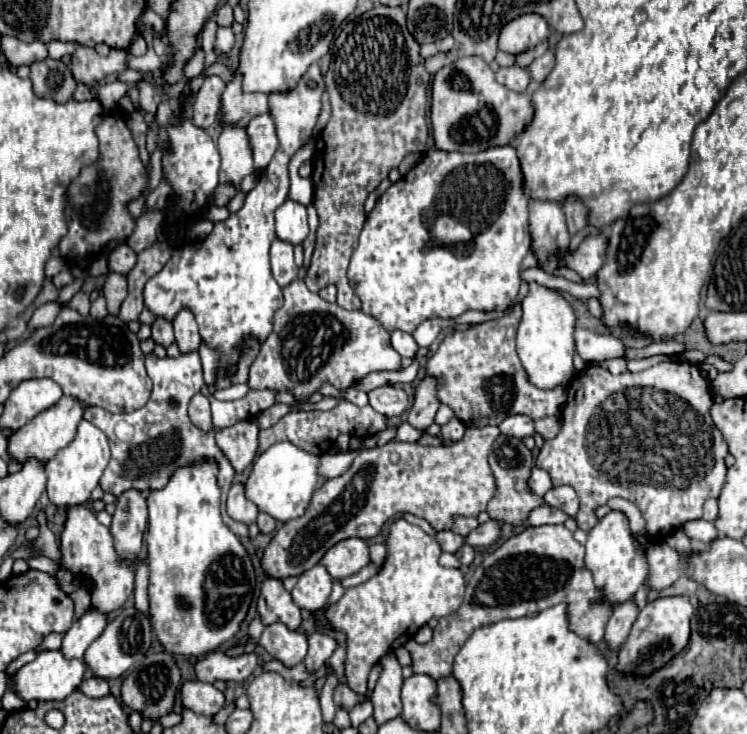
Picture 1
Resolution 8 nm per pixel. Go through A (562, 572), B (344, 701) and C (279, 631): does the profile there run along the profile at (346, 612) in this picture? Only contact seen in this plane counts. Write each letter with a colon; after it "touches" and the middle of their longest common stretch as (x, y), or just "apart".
A: touches (460, 604)
B: touches (353, 690)
C: apart

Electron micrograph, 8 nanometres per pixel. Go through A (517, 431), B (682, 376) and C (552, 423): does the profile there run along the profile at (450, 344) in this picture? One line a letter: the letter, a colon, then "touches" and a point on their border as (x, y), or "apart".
A: touches (516, 414)
B: touches (565, 401)
C: touches (547, 416)

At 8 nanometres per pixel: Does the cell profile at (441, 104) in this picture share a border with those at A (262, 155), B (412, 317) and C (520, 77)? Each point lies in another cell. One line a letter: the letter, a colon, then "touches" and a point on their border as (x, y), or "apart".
A: apart
B: touches (472, 152)
C: touches (506, 86)

